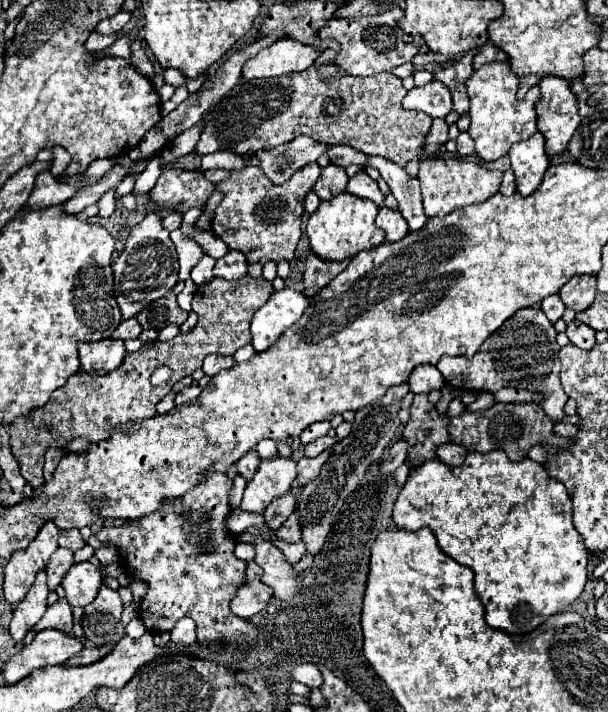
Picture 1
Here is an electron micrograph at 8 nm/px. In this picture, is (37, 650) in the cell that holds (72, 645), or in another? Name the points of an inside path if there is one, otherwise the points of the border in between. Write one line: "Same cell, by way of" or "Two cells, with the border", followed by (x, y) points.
Same cell, by way of (55, 648)

